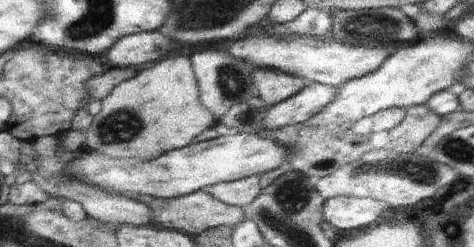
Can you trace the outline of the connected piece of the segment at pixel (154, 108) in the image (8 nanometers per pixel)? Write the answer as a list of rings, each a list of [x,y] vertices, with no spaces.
[[[186,56],[164,58],[144,68],[134,78],[115,86],[102,100],[102,108],[93,116],[86,131],[85,148],[115,159],[137,158],[149,161],[160,154],[182,148],[202,130],[216,125],[198,98],[198,84]]]

